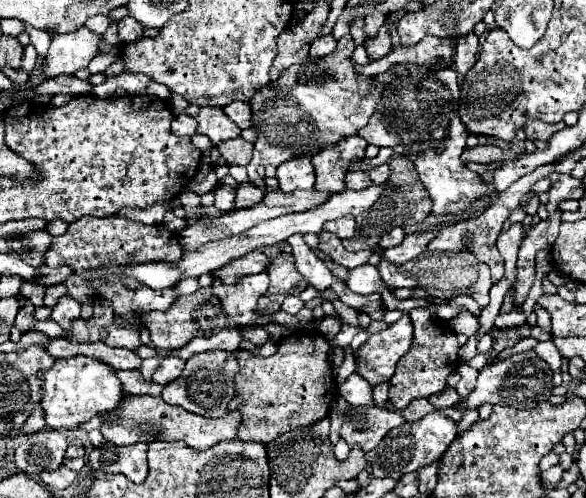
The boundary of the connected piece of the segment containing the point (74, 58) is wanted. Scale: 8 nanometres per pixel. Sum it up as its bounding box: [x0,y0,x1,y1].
[43,26,101,78]

